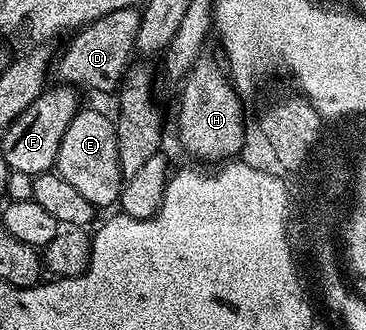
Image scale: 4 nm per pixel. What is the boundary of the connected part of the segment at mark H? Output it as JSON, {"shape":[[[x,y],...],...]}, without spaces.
{"shape":[[[208,56],[198,59],[181,83],[182,99],[178,102],[178,138],[191,154],[191,159],[206,164],[221,164],[233,159],[246,142],[246,118],[242,115],[242,102],[227,71],[222,70]]]}

